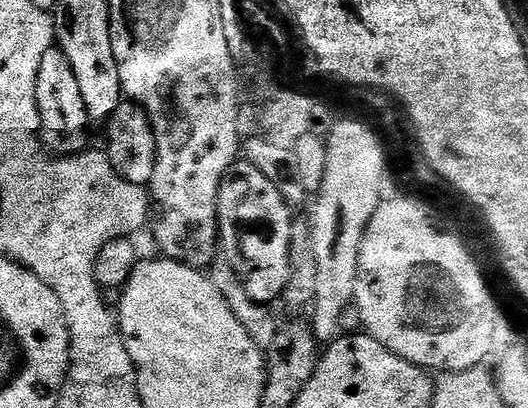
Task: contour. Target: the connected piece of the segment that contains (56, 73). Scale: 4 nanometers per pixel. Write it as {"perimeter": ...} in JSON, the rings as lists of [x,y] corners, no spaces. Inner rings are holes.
{"perimeter":[[[59,46],[51,47],[42,57],[42,65],[38,65],[36,100],[42,138],[49,152],[60,157],[71,157],[89,150],[90,120],[86,113],[86,101],[82,101],[82,89],[78,89],[78,77],[74,77],[74,69],[70,61],[66,61],[66,53],[62,53]]]}

